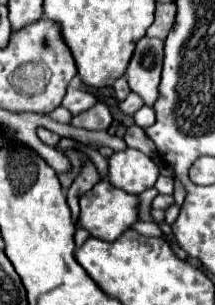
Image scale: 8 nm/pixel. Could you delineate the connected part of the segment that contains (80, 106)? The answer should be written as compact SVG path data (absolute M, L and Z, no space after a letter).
M67 88L67 94L61 102L61 106L65 106L73 116L83 112L83 110L89 110L97 100L89 94L89 92L83 92L83 90L75 90L75 88Z

